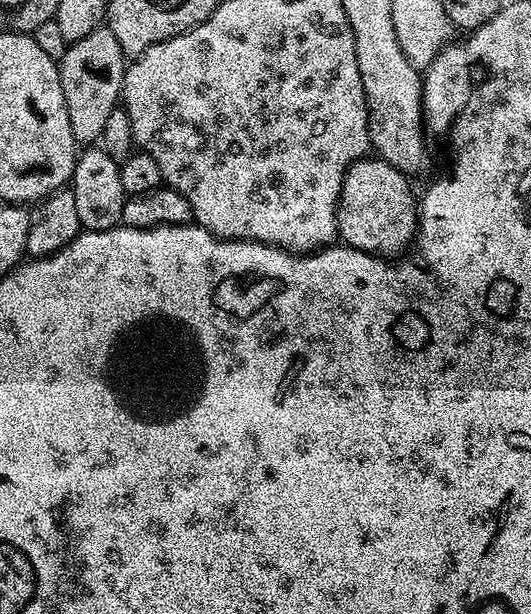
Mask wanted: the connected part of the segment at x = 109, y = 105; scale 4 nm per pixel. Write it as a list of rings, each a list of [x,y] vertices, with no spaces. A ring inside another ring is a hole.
[[[107,26],[91,30],[87,38],[74,40],[66,47],[59,62],[59,78],[63,86],[63,102],[67,102],[67,118],[71,122],[71,134],[77,139],[78,145],[93,146],[100,141],[103,126],[107,126],[107,117],[111,115],[111,110],[119,107],[121,84],[125,81],[126,67],[127,57],[119,46],[119,38],[115,38],[115,34],[111,34]]]

